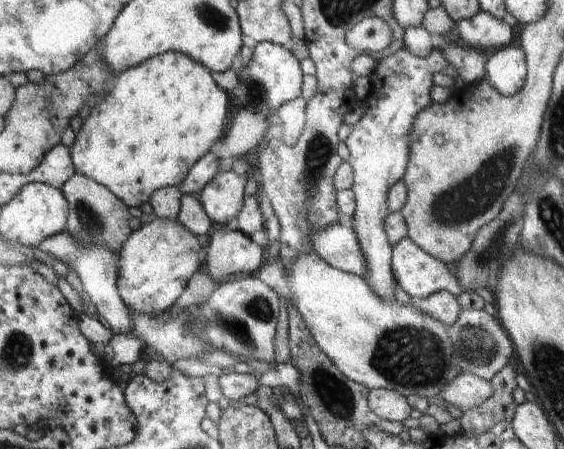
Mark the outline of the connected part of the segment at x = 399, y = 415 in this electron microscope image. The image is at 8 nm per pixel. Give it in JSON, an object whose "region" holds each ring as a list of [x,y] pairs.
{"region":[[[382,388],[370,391],[368,405],[377,417],[389,421],[399,421],[399,423],[408,419],[412,411],[403,395]]]}

